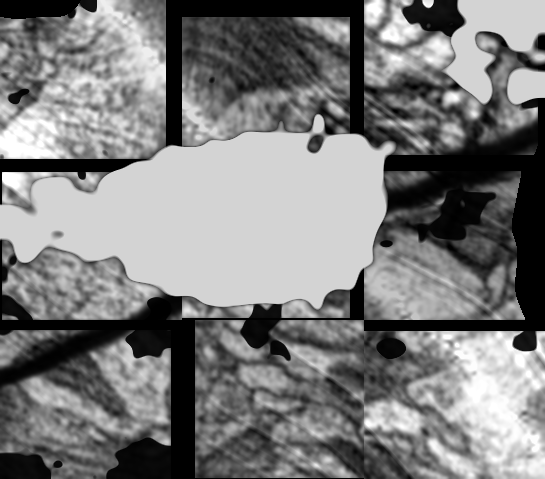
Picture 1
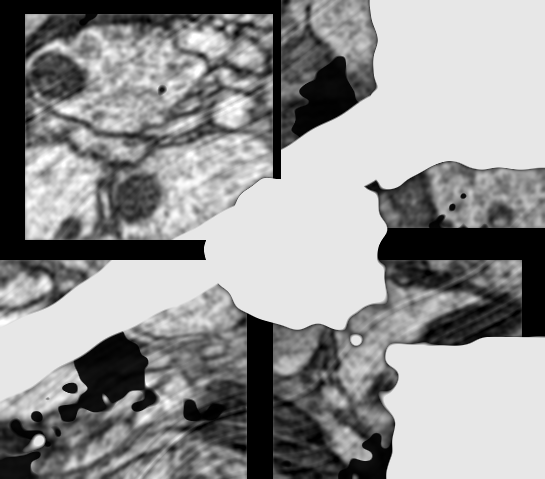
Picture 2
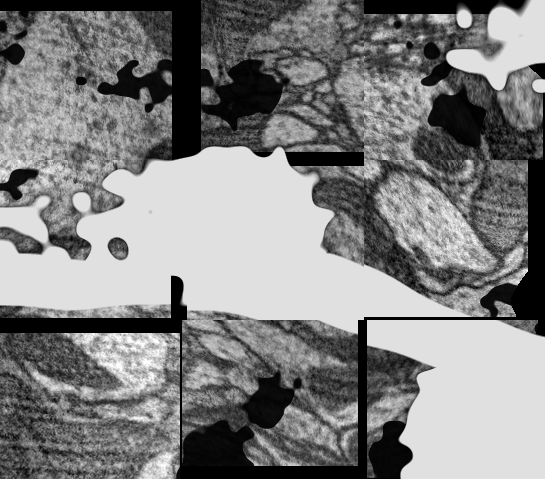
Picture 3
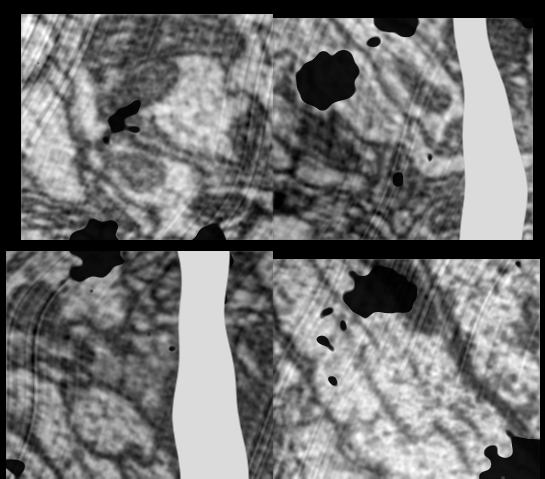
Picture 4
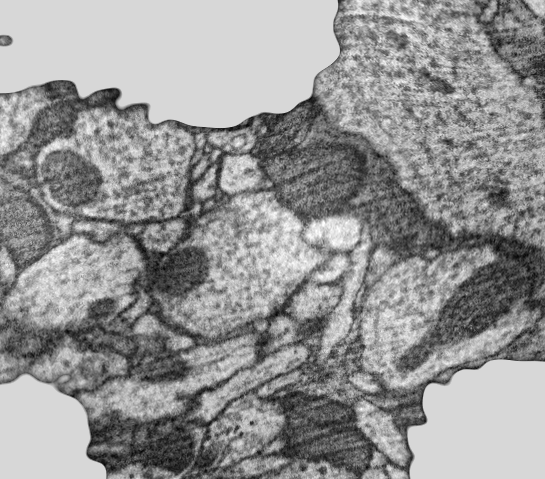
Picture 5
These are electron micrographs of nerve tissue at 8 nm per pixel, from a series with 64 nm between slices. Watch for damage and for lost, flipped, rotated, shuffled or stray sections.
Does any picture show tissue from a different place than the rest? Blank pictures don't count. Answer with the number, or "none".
4

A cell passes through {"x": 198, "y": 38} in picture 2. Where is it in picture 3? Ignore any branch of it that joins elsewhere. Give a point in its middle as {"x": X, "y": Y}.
{"x": 300, "y": 72}

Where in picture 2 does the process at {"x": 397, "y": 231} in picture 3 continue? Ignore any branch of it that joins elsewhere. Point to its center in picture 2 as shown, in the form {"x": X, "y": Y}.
{"x": 31, "y": 203}

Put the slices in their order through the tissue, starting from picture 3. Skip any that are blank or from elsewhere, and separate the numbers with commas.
3, 1, 5, 2

